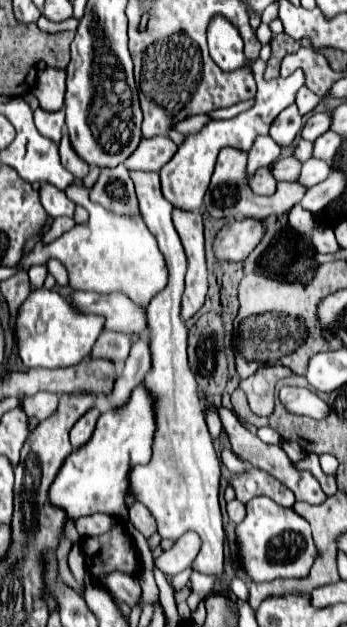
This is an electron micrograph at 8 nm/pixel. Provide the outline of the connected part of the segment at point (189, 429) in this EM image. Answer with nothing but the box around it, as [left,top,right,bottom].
[130,172,224,576]

